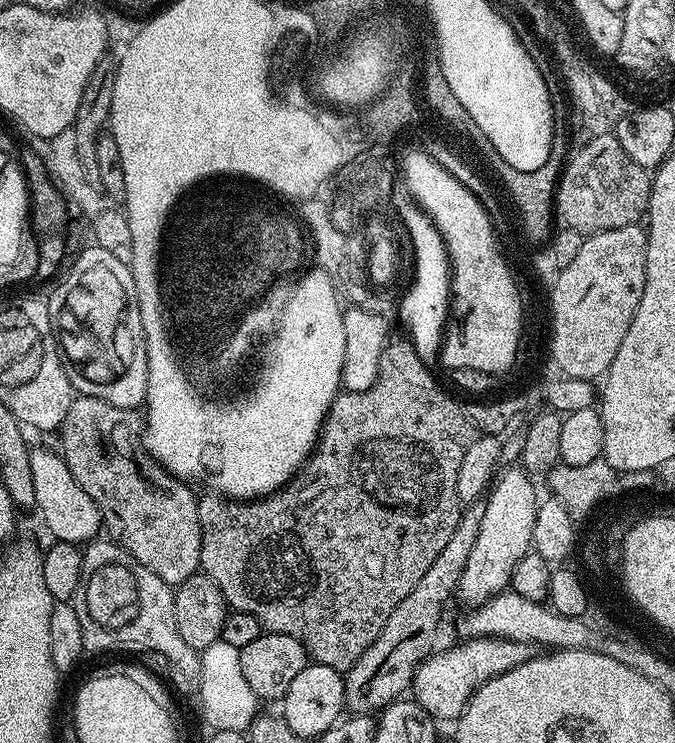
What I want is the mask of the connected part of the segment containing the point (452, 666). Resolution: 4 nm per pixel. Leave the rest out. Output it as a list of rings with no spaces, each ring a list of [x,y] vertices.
[[[498,637],[465,639],[460,643],[457,648],[437,651],[421,661],[413,680],[412,690],[417,703],[427,710],[429,716],[438,720],[455,721],[481,686],[498,678],[498,674],[506,674],[506,670],[514,670],[514,666],[522,666],[534,656],[533,645]]]

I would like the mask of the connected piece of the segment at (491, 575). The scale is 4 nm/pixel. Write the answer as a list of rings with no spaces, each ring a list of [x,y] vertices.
[[[523,467],[506,468],[495,477],[486,494],[482,522],[478,526],[478,539],[474,541],[474,550],[470,550],[466,570],[462,570],[458,596],[461,596],[468,606],[485,603],[492,596],[505,591],[512,583],[514,566],[518,566],[520,559],[528,555],[533,547],[532,535],[538,505],[536,488],[532,485],[533,477],[525,472]]]

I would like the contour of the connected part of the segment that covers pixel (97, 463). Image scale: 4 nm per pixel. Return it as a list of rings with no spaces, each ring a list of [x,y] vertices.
[[[77,395],[70,410],[66,410],[66,418],[58,429],[58,448],[70,474],[74,476],[74,481],[86,490],[100,508],[103,527],[109,532],[107,535],[121,548],[125,548],[135,560],[142,562],[142,566],[154,570],[158,578],[175,586],[201,571],[202,538],[198,518],[198,496],[188,489],[191,487],[185,481],[177,480],[164,471],[162,465],[144,451],[141,443],[144,426],[145,421],[135,408],[114,406],[102,398]]]

